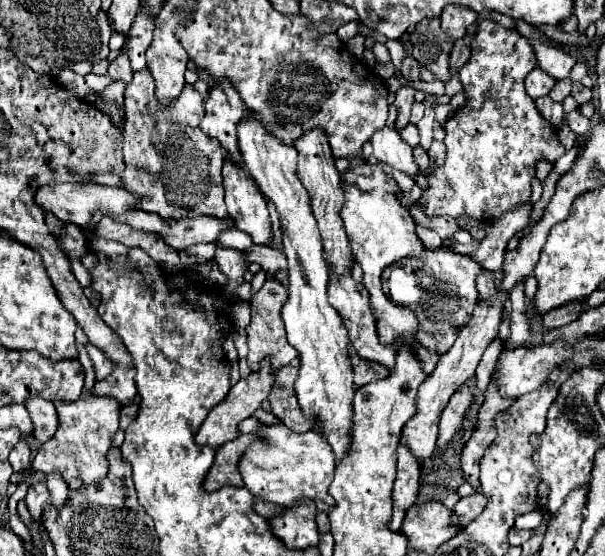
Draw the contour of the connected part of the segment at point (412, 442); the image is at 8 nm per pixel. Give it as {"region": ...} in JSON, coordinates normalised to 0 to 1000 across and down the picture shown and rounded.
{"region":[[[818,529],[812,536],[812,543],[795,540],[795,547],[782,561],[782,572],[759,594],[759,604],[755,604],[749,626],[739,637],[726,640],[722,662],[693,694],[693,705],[689,705],[689,745],[669,763],[669,770],[663,777],[663,791],[660,791],[663,799],[669,799],[679,809],[679,817],[689,827],[706,827],[706,824],[716,820],[719,795],[722,795],[722,763],[726,763],[729,741],[739,730],[745,709],[785,673],[785,662],[795,651],[795,640],[798,640],[802,626],[821,604],[821,594],[825,594],[825,583],[828,583],[831,547],[835,547],[835,536],[828,536],[828,529]]]}

